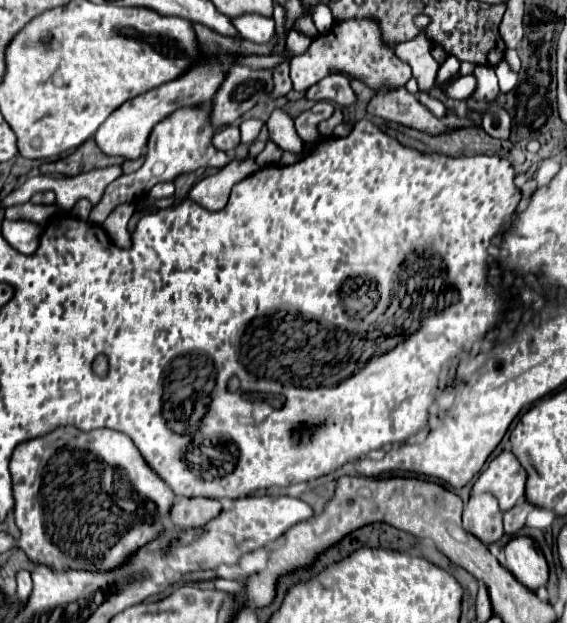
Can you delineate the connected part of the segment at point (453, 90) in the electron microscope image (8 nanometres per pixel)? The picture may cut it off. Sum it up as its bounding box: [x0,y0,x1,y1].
[442,75,476,99]

